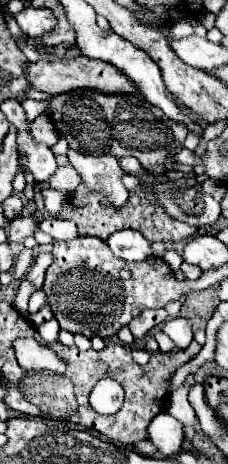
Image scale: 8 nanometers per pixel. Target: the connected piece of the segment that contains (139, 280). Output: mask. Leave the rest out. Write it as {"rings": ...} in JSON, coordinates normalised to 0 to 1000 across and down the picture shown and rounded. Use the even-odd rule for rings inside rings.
{"rings":[[[333,511],[316,519],[237,524],[237,567],[202,580],[184,627],[272,709],[404,726],[491,726],[561,700],[632,666],[693,666],[798,636],[789,610],[702,554],[649,554],[614,567],[561,567],[509,554],[430,511]],[[561,580],[570,601],[535,601],[526,584]]]}

